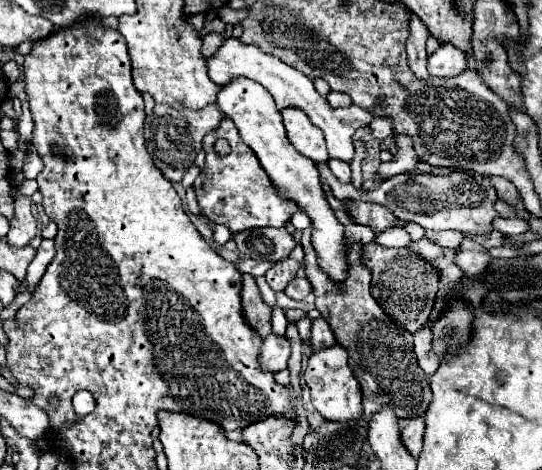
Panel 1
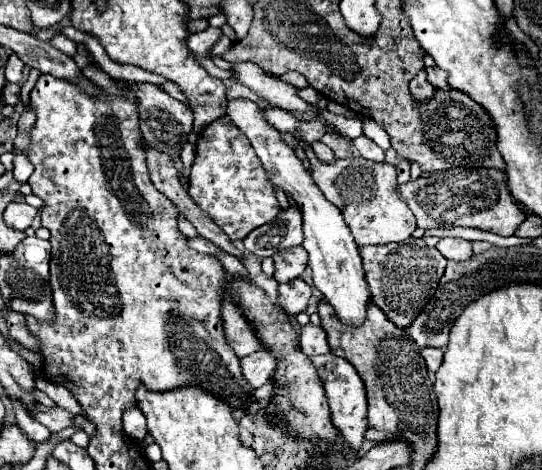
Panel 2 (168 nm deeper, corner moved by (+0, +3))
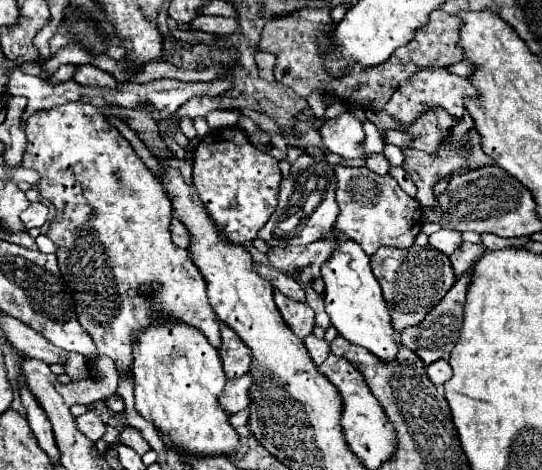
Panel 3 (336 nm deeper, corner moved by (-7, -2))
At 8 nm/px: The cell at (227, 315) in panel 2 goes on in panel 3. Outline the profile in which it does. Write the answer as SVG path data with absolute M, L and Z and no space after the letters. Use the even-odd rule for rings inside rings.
M228 325L222 327L222 349L218 353L220 353L222 367L228 379L244 375L252 365L252 351Z

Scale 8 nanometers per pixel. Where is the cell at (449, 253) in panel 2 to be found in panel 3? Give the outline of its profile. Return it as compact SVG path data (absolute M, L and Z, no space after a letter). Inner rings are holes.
M440 229L434 235L430 235L430 245L450 257L462 245L462 233L460 231Z

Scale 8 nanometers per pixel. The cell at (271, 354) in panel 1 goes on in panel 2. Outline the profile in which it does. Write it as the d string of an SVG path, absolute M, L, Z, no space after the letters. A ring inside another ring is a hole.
M265 348L253 352L251 356L241 358L241 372L245 380L251 384L251 388L261 388L273 376L275 368L277 368L277 362L271 356L271 352Z

